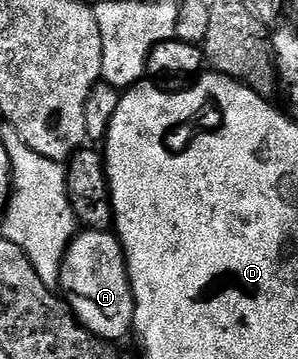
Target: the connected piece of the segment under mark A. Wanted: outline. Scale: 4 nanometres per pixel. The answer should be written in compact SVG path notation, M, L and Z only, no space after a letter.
M86 229L80 230L76 234L75 238L71 240L71 243L67 247L67 252L63 258L63 268L59 274L59 287L62 290L67 290L67 295L65 294L66 302L69 304L69 310L79 323L87 331L91 331L99 339L105 339L108 341L119 341L115 339L123 339L126 335L130 336L132 334L135 325L135 298L131 292L131 282L127 276L127 258L123 256L123 246L120 245L118 238L111 231L89 231Z

